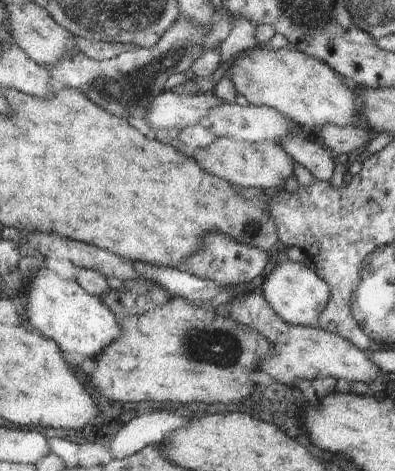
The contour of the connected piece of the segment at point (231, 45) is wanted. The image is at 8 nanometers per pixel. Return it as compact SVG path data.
M232 19L232 29L228 32L227 38L218 46L221 66L237 52L250 51L259 46L254 34L254 26L247 19Z

